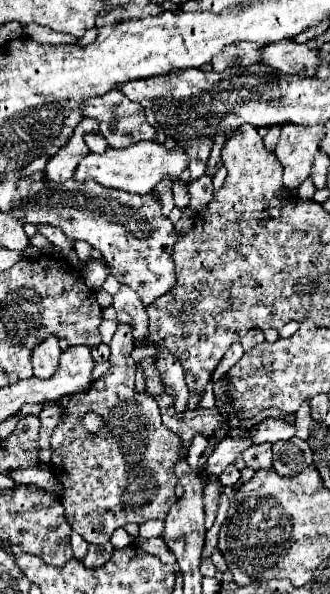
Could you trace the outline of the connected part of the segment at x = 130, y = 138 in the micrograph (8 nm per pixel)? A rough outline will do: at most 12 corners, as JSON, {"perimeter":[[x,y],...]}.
{"perimeter":[[120,90],[82,104],[110,148],[156,140],[140,104]]}

